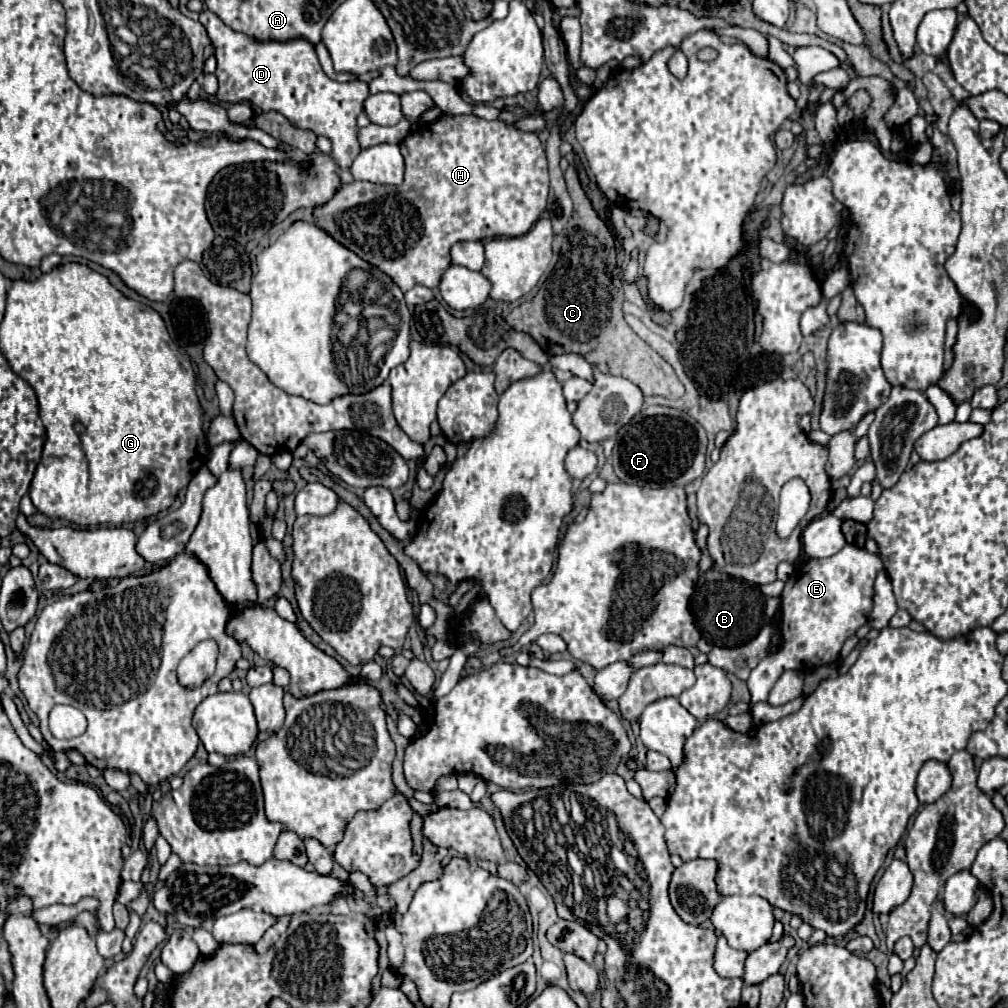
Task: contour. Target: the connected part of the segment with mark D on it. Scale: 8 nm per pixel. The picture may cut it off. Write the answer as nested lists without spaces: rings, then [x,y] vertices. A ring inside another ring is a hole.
[[[208,9],[200,13],[200,23],[206,27],[208,37],[216,49],[216,77],[220,85],[216,97],[220,103],[234,105],[240,101],[250,101],[262,111],[278,111],[286,119],[290,119],[292,125],[328,137],[332,141],[332,157],[336,159],[340,169],[348,169],[354,163],[354,157],[358,157],[358,153],[362,151],[356,137],[356,117],[360,115],[360,109],[370,95],[364,81],[356,79],[338,83],[326,77],[314,53],[314,45],[306,39],[262,43],[244,33],[232,31]]]

